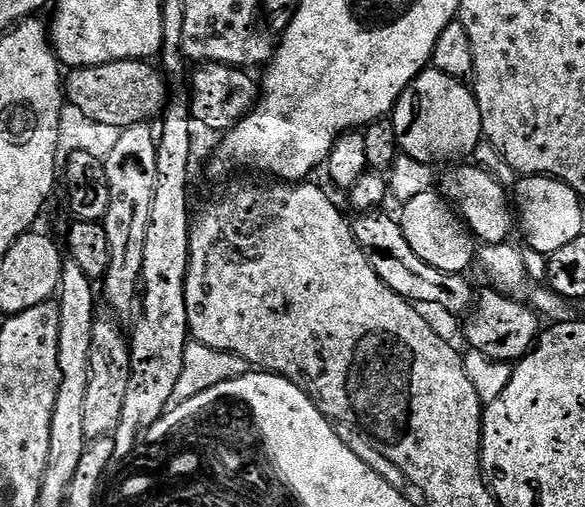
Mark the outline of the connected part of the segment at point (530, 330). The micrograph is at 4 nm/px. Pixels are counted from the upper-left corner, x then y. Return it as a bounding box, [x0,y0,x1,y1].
[467,290,540,364]

